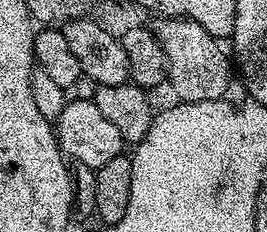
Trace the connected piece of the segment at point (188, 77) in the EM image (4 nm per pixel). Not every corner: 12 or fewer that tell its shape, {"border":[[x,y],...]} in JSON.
{"border":[[187,18],[155,27],[177,101],[223,99],[234,68]]}

